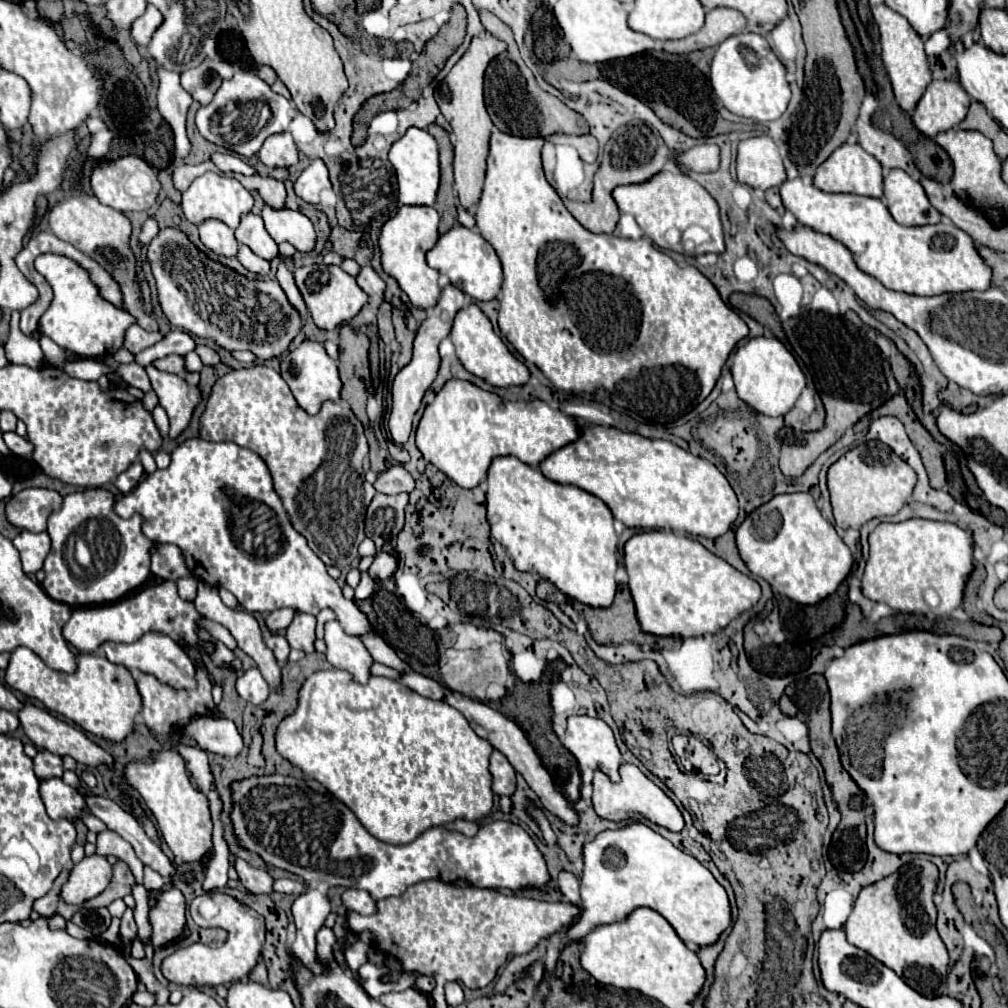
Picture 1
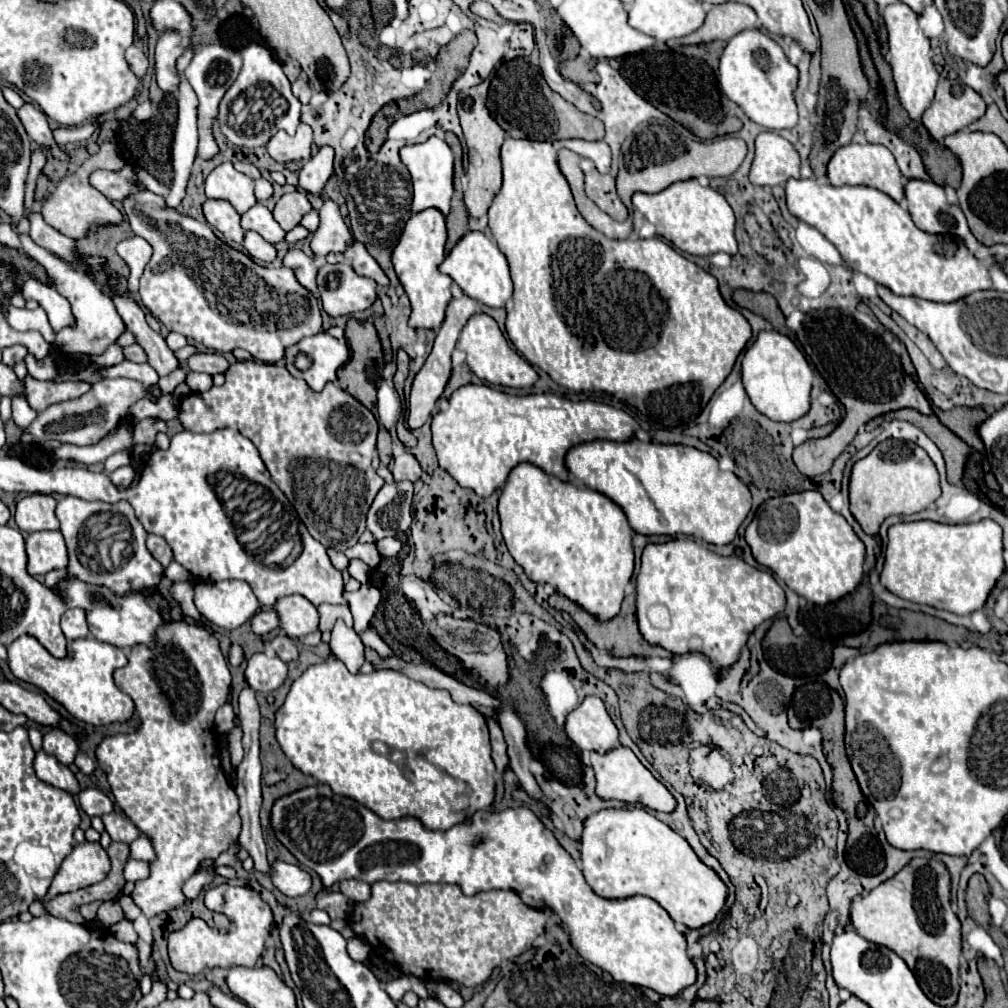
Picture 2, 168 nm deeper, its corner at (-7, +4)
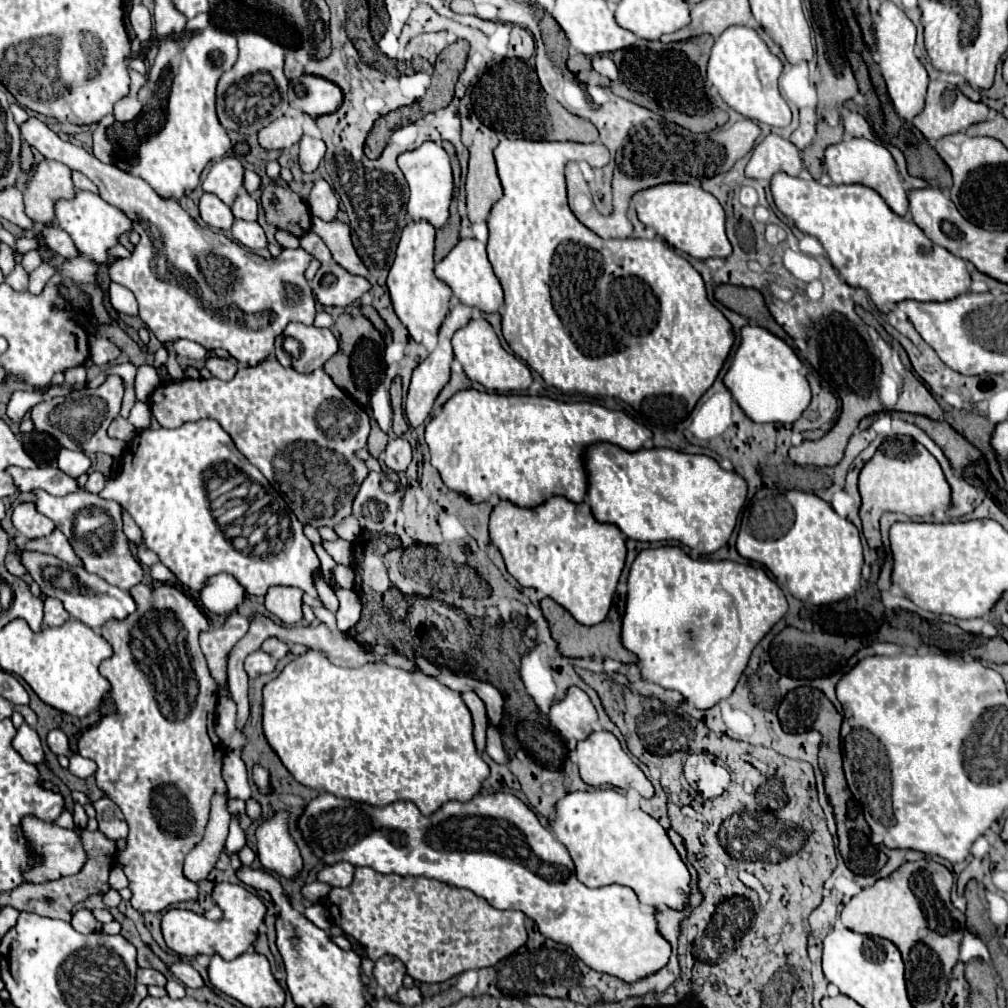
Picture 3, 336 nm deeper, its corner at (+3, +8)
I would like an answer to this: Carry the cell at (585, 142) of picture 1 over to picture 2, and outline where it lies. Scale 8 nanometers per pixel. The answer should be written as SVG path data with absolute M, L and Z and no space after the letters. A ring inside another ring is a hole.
M508 137L502 145L502 187L496 193L496 199L492 201L488 209L488 227L492 231L492 237L500 251L506 255L510 265L510 275L514 281L514 295L512 295L512 307L508 309L506 317L506 331L518 353L532 365L538 365L542 371L546 371L558 385L572 389L572 391L604 391L632 407L636 407L646 417L656 417L656 425L664 429L672 429L678 425L684 425L688 421L694 421L714 391L720 387L720 383L730 375L740 351L746 347L748 339L752 337L752 327L746 321L746 317L740 311L734 311L720 295L718 281L710 273L706 273L702 267L692 263L690 259L682 257L674 247L666 245L662 239L636 239L636 241L614 241L604 237L600 231L590 227L586 219L578 213L570 187L564 181L564 175L558 169L556 163L556 151L560 147L584 147L584 157L592 159L594 163L600 163L602 173L608 173L610 169L610 147L606 141L584 141L584 139L566 139L566 141L530 141L530 139L512 139Z

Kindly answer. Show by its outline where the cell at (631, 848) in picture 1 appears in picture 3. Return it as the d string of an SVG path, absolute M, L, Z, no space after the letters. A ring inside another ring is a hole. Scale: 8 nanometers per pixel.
M614 789L570 791L556 801L556 811L548 821L550 821L552 833L570 851L572 861L576 865L576 875L586 887L604 887L604 885L620 883L630 887L638 895L640 903L646 903L652 907L662 903L672 909L682 909L688 903L690 873L686 865L680 861L680 855L670 843L664 827L642 809L632 809L622 793Z

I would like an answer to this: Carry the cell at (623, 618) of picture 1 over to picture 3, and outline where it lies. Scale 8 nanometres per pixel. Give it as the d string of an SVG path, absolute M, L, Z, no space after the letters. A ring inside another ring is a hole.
M548 597L540 601L540 609L542 609L546 621L550 623L552 639L558 643L558 651L560 651L564 657L584 657L584 655L586 655L586 657L588 657L588 655L590 655L590 657L594 657L594 655L598 657L600 651L602 651L602 657L600 657L600 659L612 657L612 659L616 659L616 661L620 661L620 663L636 661L636 657L634 657L630 651L626 651L626 649L622 647L622 643L620 643L620 627L622 627L620 617L604 619L604 621L598 623L598 625L586 627L586 625L576 623L574 617L572 617L564 607L560 607L556 601L552 601L552 599L548 599Z

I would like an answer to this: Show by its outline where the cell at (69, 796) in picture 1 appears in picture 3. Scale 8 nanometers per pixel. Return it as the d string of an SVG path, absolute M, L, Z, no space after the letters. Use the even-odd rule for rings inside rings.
M22 723L18 727L18 731L16 731L14 739L12 739L12 747L22 755L24 761L28 761L32 765L44 761L44 751L42 751L42 745L40 745L40 737L26 723Z

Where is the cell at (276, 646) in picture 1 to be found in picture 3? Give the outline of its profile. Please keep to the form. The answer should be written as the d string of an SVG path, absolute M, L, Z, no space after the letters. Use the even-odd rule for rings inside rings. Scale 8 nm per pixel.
M268 639L268 641L264 641L262 643L262 651L264 653L268 653L272 659L282 659L286 653L288 653L288 645L284 643L284 641L280 641L280 639Z

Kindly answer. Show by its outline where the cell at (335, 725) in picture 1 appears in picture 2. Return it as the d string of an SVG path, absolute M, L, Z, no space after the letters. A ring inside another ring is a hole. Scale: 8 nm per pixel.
M338 659L324 661L318 665L308 667L288 691L288 697L284 705L276 713L276 739L286 753L286 757L298 767L302 773L312 775L314 779L328 783L336 795L344 795L350 799L356 799L382 819L404 819L414 817L422 823L424 829L436 831L436 829L450 829L456 823L462 823L466 815L474 815L476 811L488 809L494 801L494 771L496 765L492 763L492 747L488 743L488 725L486 719L474 711L468 705L458 705L452 701L448 691L444 689L430 689L424 683L416 683L414 679L408 679L408 675L400 675L400 671L374 671L370 675L352 675L344 663Z

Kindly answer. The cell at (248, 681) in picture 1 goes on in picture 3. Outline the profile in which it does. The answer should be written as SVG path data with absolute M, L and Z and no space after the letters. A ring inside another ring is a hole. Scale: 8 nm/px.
M254 651L246 657L246 673L252 679L256 679L262 673L272 673L274 667L276 667L274 659L270 655L266 655L264 651Z

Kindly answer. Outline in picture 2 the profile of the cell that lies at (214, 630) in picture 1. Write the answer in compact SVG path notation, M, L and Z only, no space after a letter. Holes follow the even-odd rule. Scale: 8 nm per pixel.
M172 561L166 569L164 569L164 575L170 579L170 581L188 581L192 585L196 585L200 579L192 579L192 575L188 575L188 571L184 571L184 567L180 567L180 563Z

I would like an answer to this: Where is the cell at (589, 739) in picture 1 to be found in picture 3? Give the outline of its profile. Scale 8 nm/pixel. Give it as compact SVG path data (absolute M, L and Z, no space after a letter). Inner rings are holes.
M568 687L566 697L550 707L548 717L562 737L576 741L586 739L598 725L598 713L590 697L578 687Z

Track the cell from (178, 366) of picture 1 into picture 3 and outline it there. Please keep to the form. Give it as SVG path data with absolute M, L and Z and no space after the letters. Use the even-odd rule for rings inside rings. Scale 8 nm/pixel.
M208 357L206 359L206 369L218 379L232 379L238 371L238 367L234 367L232 361L220 359L220 357Z

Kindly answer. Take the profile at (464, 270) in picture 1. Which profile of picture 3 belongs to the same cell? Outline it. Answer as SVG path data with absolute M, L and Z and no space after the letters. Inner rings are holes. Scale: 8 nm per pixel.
M460 239L460 243L436 265L436 277L444 281L462 303L476 307L482 313L498 313L504 305L502 287L488 261L486 245L478 239Z

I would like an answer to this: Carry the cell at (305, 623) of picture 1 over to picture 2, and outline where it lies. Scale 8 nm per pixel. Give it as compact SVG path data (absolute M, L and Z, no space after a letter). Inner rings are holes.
M288 595L288 597L282 597L274 609L278 611L280 615L280 627L282 631L290 637L290 639L304 639L308 633L316 633L318 631L318 609L308 601L304 599L302 595Z

